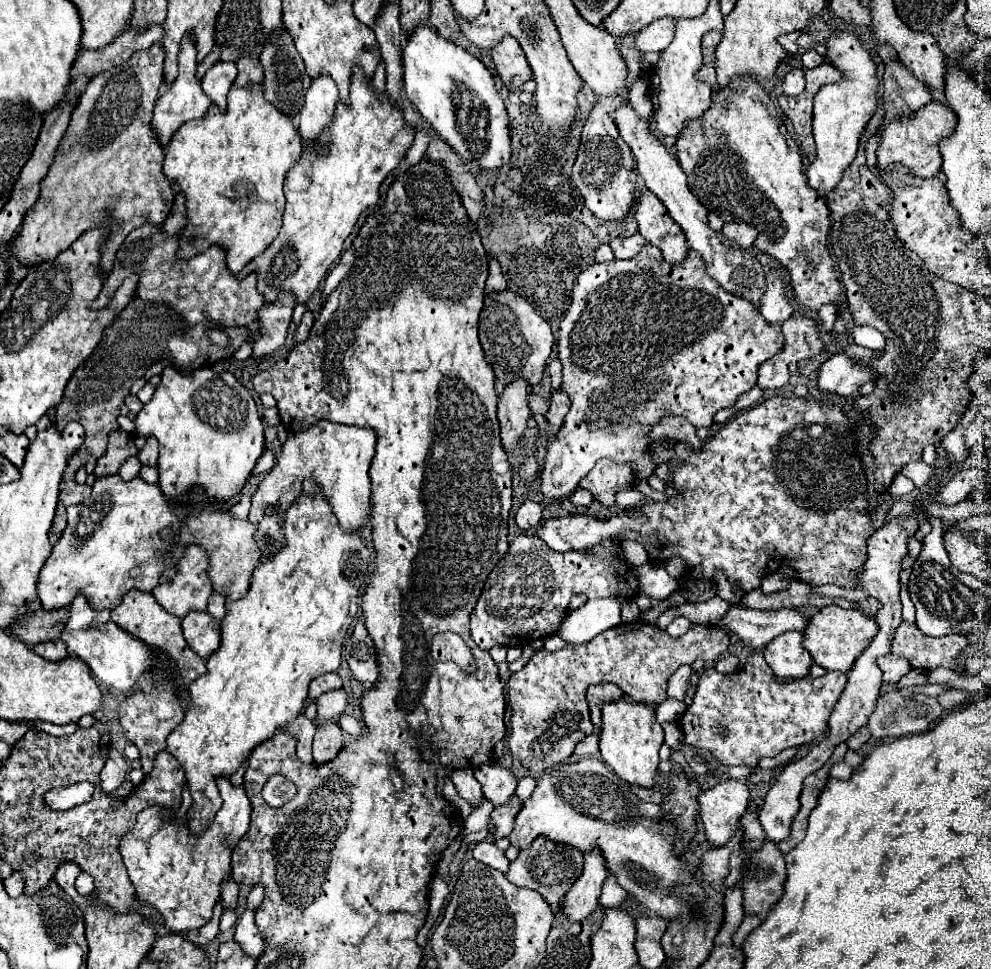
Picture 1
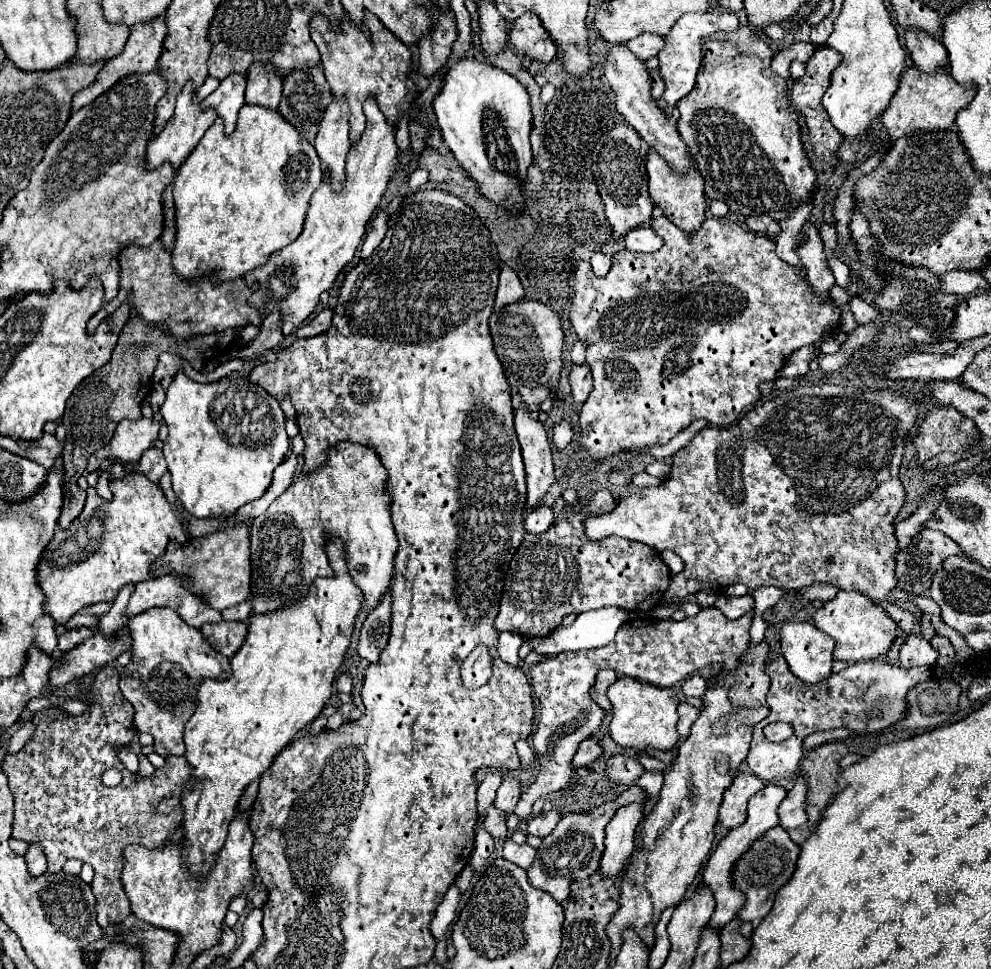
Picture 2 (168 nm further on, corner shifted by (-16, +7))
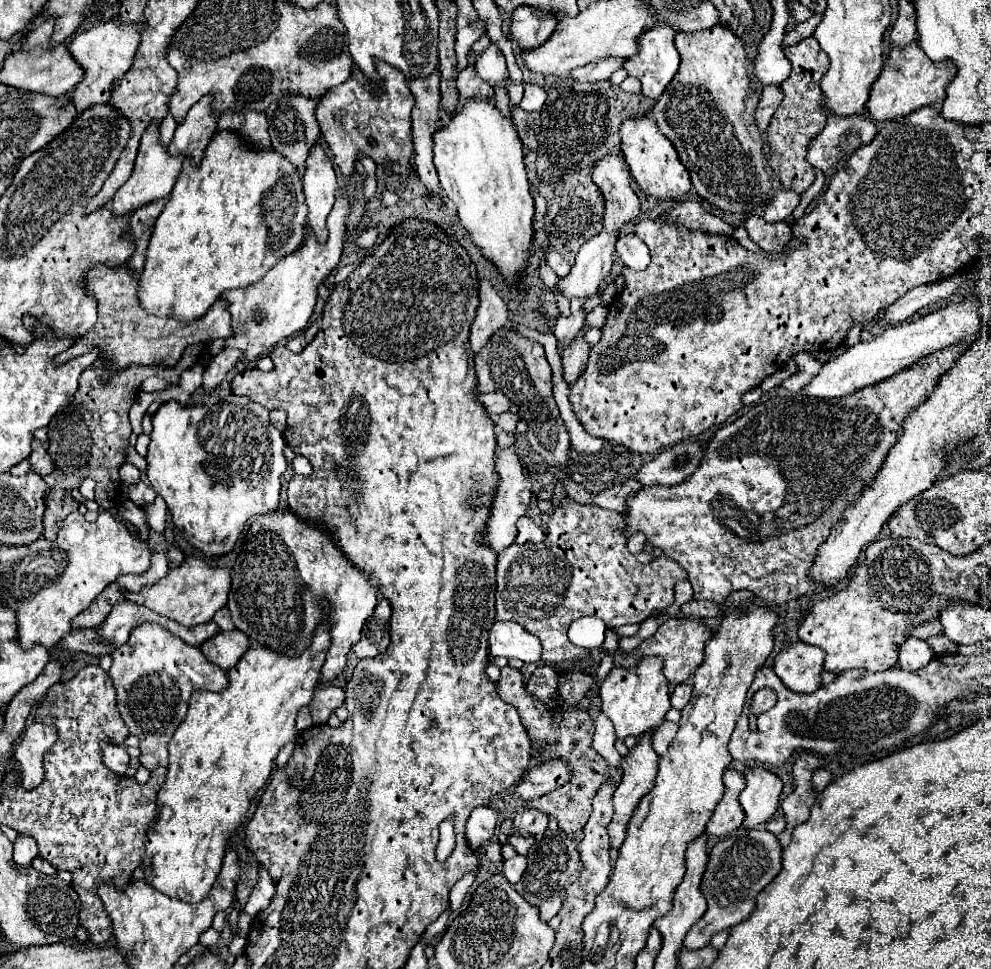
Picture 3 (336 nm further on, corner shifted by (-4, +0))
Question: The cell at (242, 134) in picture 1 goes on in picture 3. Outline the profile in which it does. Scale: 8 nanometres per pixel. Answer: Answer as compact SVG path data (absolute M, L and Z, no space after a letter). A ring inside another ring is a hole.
M220 132L214 136L214 140L208 144L206 152L204 152L204 160L200 164L190 164L190 160L184 160L182 164L182 172L176 178L174 190L168 198L168 204L164 208L164 212L158 216L150 242L148 242L148 252L146 252L146 264L144 270L140 274L138 280L138 300L140 306L146 312L152 312L156 316L176 316L182 322L190 322L190 320L198 320L202 316L204 310L208 310L222 292L232 290L232 288L246 288L250 284L256 284L258 280L264 278L264 274L276 264L280 262L284 256L290 256L292 252L298 252L302 242L306 238L306 202L304 202L304 192L302 192L302 178L300 172L288 164L288 160L284 156L280 156L276 150L272 148L262 148L262 150L248 150L242 136L234 136L230 132Z

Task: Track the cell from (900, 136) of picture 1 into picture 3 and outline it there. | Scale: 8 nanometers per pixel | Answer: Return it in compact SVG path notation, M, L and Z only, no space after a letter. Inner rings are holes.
M912 42L906 46L892 46L888 56L884 58L884 68L878 80L874 80L870 88L866 110L872 120L892 120L896 116L914 112L916 108L930 106L938 100L944 100L946 86L954 76L956 76L956 68L950 60L944 60L944 62L930 60L922 52L918 42Z

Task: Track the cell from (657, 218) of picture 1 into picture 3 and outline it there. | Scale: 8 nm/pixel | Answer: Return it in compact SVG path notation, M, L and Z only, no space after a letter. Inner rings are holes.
M650 116L624 120L620 126L620 138L622 138L622 154L628 164L628 170L632 172L634 182L646 194L658 200L664 200L664 198L680 200L692 188L690 174L680 162L676 148L672 148L672 142L656 128L656 122Z

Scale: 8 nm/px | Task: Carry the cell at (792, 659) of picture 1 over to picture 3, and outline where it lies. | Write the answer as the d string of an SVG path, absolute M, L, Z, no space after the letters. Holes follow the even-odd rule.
M784 642L774 662L774 672L792 692L816 692L822 686L820 672L824 650L804 642Z

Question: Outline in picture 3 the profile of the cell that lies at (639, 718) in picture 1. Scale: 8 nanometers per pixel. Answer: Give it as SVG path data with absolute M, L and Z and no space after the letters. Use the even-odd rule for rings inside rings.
M644 656L636 668L612 668L606 680L600 686L600 698L602 698L602 710L604 714L614 722L616 736L640 736L644 732L654 732L662 722L664 714L670 710L670 690L668 680L662 674L662 664L658 656Z

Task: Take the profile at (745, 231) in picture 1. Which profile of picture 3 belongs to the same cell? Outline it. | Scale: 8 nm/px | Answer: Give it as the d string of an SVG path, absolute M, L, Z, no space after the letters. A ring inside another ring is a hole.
M750 216L744 222L750 238L766 252L782 252L788 242L792 240L792 230L786 222L776 222L776 224L768 224L764 218L760 216Z

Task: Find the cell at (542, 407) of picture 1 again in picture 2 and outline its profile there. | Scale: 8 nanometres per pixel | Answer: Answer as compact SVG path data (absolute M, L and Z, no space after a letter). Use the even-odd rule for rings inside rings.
M536 385L536 387L518 387L522 401L528 405L540 405L544 399L552 397L552 391L546 385Z

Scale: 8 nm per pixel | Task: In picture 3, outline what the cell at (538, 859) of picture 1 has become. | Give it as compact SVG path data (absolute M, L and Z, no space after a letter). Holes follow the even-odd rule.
M546 832L542 840L538 840L530 852L528 852L528 868L522 876L522 880L514 886L516 892L532 906L536 906L540 910L540 920L550 920L552 916L558 914L562 900L564 900L564 892L566 888L578 880L582 864L578 860L578 844L570 838L564 838L560 834L552 834Z

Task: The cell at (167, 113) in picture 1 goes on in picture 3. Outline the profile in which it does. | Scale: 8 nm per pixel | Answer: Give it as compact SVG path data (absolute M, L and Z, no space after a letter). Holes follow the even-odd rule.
M150 126L142 136L132 176L126 180L124 186L120 186L116 190L116 194L112 198L112 216L116 216L116 218L128 216L134 210L138 210L138 208L142 208L154 200L168 198L168 194L172 192L172 186L174 186L174 180L180 174L182 162L184 162L182 156L170 156L166 152L166 146L162 146L158 142L158 126Z

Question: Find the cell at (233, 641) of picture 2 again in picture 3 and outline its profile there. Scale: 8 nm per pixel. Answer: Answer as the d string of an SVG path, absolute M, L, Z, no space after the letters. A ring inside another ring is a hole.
M232 630L216 634L200 650L212 664L220 666L222 670L230 670L238 664L238 660L248 648L250 648L248 636L244 636L244 632L240 630Z

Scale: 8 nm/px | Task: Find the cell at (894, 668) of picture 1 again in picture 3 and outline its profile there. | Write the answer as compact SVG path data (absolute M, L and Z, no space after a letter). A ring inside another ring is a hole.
M910 636L904 644L900 644L898 666L900 666L902 670L920 670L920 668L924 668L934 656L936 656L936 652L934 652L924 640L918 640L918 638Z

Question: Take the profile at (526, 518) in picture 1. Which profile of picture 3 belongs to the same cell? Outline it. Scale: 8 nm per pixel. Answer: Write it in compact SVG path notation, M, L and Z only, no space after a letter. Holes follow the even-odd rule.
M522 516L520 520L518 520L518 536L516 536L516 544L524 544L524 542L540 542L540 540L544 540L544 532L542 532L542 528L540 526L536 526L530 518L526 518L526 516Z

